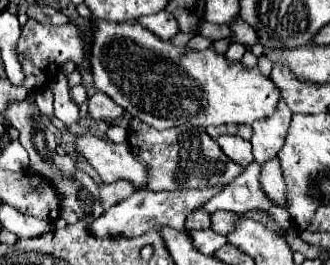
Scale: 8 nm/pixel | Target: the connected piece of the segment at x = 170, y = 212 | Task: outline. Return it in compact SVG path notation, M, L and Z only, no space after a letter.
M204 187L204 189L174 189L174 191L134 191L128 199L120 201L118 205L110 207L96 223L90 223L90 231L94 235L124 235L124 237L136 237L146 231L150 231L152 223L168 223L170 227L184 229L184 215L188 211L194 211L202 207L206 201L210 201L216 193L220 193L222 187Z

